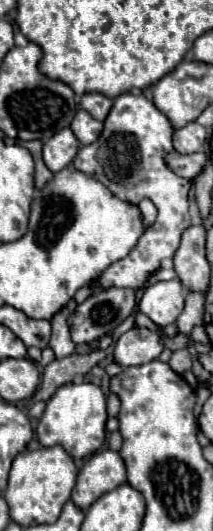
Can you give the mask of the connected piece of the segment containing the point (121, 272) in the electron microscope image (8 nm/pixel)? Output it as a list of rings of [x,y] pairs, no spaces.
[[[122,93],[114,99],[114,105],[104,121],[104,131],[98,137],[98,141],[90,147],[80,147],[80,157],[88,161],[84,163],[82,159],[76,159],[72,163],[80,165],[78,171],[98,177],[98,181],[102,181],[116,197],[124,201],[140,203],[144,197],[148,197],[154,205],[158,205],[158,217],[154,225],[146,229],[146,233],[140,237],[138,245],[130,251],[130,255],[110,265],[96,281],[104,289],[142,287],[146,279],[160,267],[160,263],[174,255],[182,231],[192,225],[188,215],[188,193],[192,183],[174,175],[162,159],[164,153],[174,151],[172,131],[174,129],[168,117],[162,111],[158,111],[150,99],[146,99],[144,95]]]

